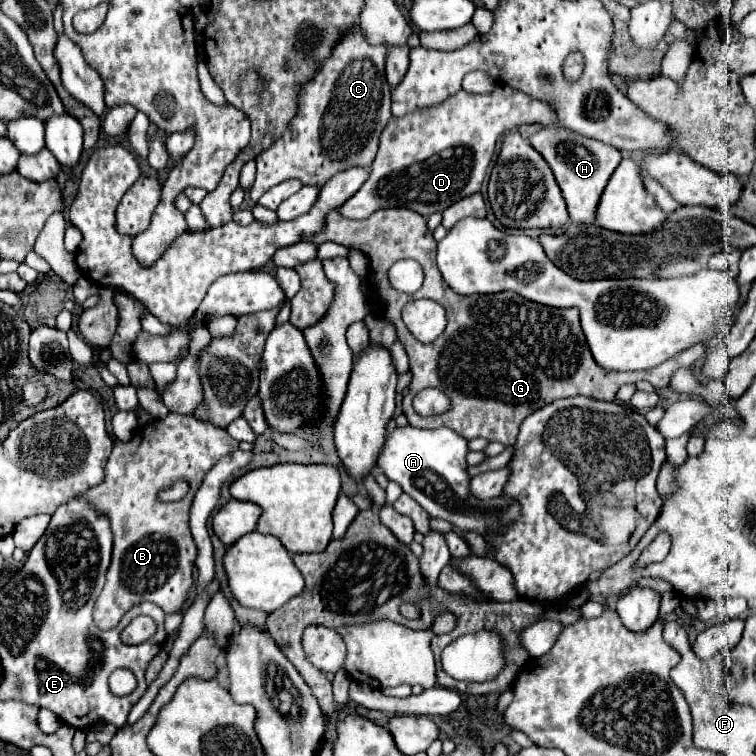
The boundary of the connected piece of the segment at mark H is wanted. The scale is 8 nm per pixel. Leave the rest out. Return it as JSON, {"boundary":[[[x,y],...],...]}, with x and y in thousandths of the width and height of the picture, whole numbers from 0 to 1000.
{"boundary":[[[745,167],[716,169],[700,183],[700,188],[710,201],[716,201],[716,206],[731,222],[734,238],[750,267],[755,291],[763,296],[787,296],[787,280],[790,280],[795,254],[800,251],[800,243],[806,241],[808,230],[819,220],[824,204],[816,196],[795,190],[792,185],[784,185],[784,183],[774,183]]]}

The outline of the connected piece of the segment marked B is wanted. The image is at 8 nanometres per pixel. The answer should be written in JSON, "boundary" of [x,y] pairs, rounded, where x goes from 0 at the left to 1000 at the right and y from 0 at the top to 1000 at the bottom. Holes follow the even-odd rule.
{"boundary":[[[221,548],[221,553],[200,556],[197,561],[192,561],[192,566],[184,566],[173,582],[152,585],[144,611],[139,616],[139,635],[107,656],[120,661],[126,672],[147,688],[149,701],[149,738],[142,757],[139,778],[128,791],[123,810],[126,825],[134,833],[147,833],[152,823],[157,823],[176,802],[187,796],[205,796],[221,812],[242,807],[250,778],[255,772],[255,749],[261,738],[261,722],[250,704],[250,672],[276,619],[282,619],[287,608],[303,603],[313,593],[316,585],[308,582],[298,569],[290,569],[279,561],[266,561],[263,556],[239,548]],[[237,632],[245,632],[253,640],[250,653],[237,664],[213,664],[208,659],[208,651],[226,643]]]}

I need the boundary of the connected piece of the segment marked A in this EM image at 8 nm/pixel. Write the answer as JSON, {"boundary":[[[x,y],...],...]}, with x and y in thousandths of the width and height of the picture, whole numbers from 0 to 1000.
{"boundary":[[[536,563],[522,566],[517,574],[512,574],[509,590],[499,606],[499,616],[515,635],[525,638],[536,653],[549,659],[567,677],[567,683],[597,690],[607,704],[657,704],[657,698],[668,698],[671,693],[684,688],[687,667],[673,659],[649,659],[644,664],[623,659],[615,611],[618,598],[618,582],[597,566],[557,569]]]}

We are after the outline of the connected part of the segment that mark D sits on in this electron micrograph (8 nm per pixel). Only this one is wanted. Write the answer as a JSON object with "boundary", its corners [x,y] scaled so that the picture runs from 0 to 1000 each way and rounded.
{"boundary":[[[657,111],[649,124],[620,124],[610,119],[594,132],[578,138],[578,143],[565,143],[562,148],[544,148],[541,153],[530,156],[520,153],[509,167],[509,175],[504,177],[501,201],[493,212],[488,238],[456,270],[451,270],[446,280],[462,291],[483,291],[504,275],[541,275],[557,286],[586,280],[604,265],[634,254],[642,238],[644,220],[655,204],[657,185],[671,172],[708,161],[716,167],[726,167],[731,159],[734,148],[726,143],[726,138],[705,132],[702,127],[684,122],[681,116],[673,116],[668,111]]]}

